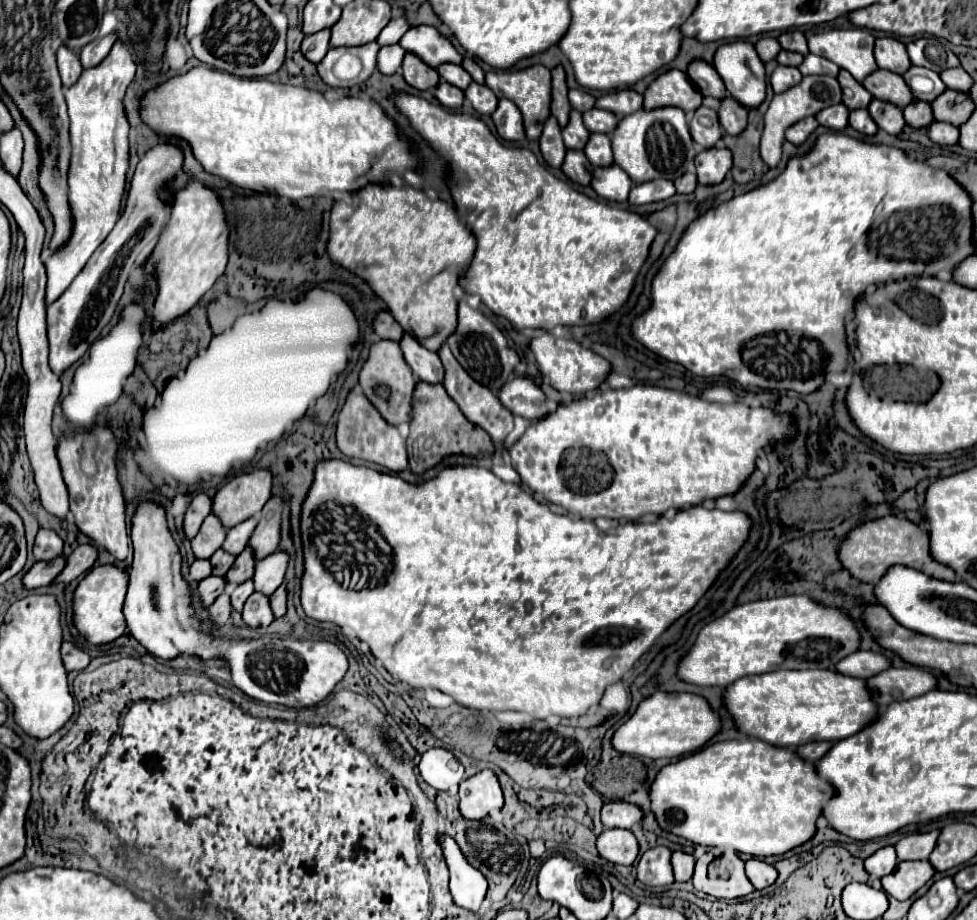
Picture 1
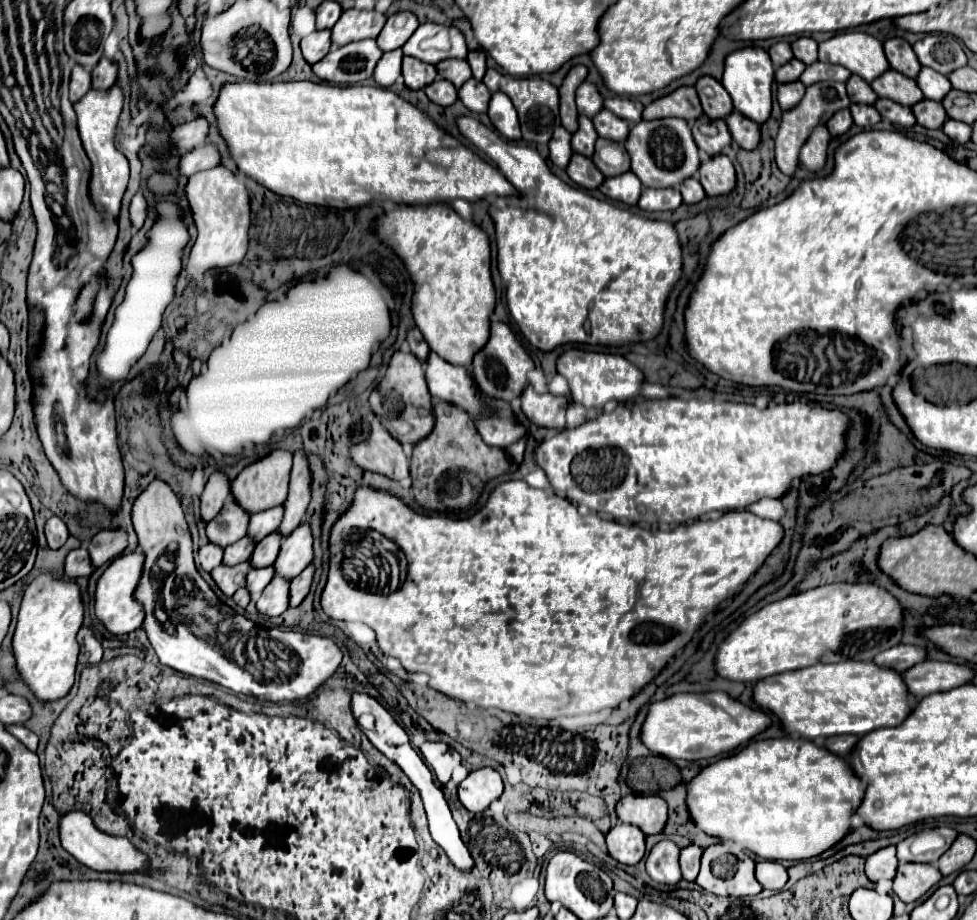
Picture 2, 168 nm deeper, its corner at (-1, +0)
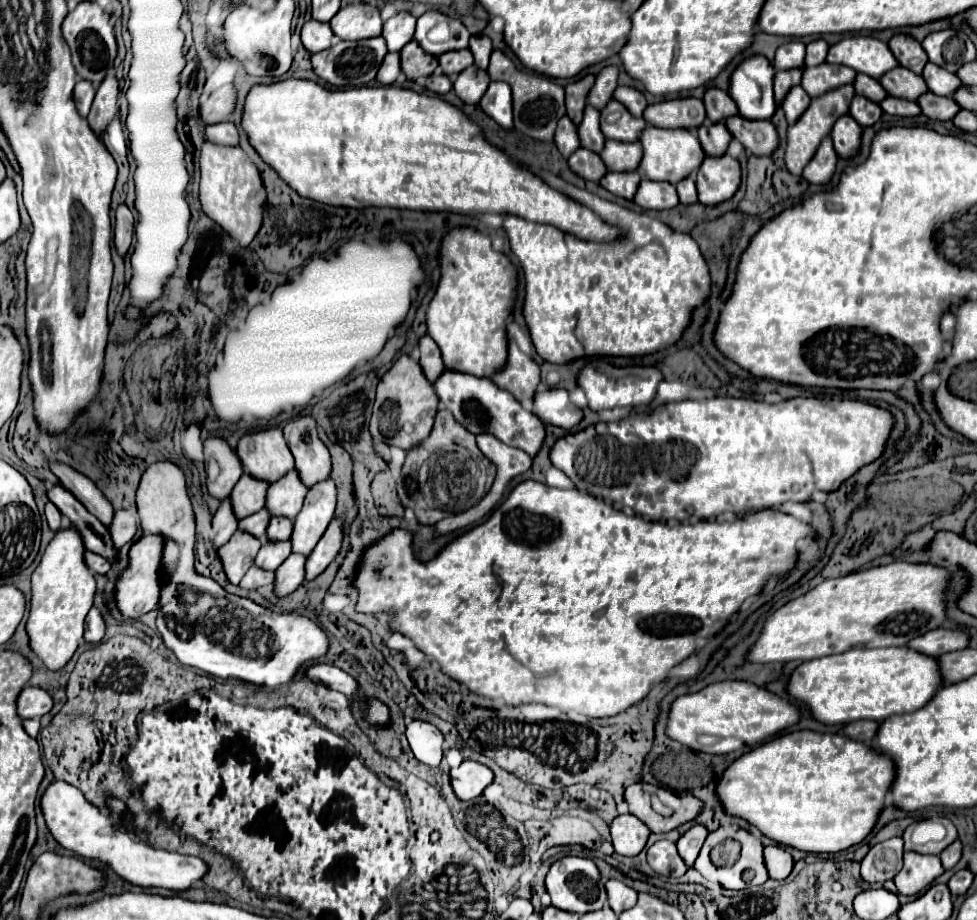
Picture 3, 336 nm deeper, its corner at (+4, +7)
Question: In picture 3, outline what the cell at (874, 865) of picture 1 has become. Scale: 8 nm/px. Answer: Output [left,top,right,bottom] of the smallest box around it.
[862,838,902,884]

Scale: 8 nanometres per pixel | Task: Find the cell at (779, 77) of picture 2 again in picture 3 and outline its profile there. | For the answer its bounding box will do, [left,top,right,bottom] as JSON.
[774,70,802,102]

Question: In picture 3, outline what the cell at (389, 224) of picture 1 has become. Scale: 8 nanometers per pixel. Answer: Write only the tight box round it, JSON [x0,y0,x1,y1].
[426,226,516,378]

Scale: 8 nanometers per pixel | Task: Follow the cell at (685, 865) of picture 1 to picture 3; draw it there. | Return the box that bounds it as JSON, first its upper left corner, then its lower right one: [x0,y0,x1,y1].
[676,824,706,866]

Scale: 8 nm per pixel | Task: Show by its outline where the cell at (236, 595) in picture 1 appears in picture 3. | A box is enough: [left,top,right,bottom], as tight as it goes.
[254,540,290,570]

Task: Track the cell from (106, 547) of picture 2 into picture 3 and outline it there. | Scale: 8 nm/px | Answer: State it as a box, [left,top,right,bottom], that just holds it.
[108,510,136,548]

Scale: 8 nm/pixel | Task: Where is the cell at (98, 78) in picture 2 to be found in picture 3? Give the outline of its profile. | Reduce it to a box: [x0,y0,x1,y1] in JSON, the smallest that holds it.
[88,76,118,134]

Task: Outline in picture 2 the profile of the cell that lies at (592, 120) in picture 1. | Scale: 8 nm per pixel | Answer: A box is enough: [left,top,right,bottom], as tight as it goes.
[593,109,631,143]

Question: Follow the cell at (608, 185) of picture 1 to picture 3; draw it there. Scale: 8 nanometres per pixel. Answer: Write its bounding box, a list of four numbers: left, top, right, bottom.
[600,170,640,200]

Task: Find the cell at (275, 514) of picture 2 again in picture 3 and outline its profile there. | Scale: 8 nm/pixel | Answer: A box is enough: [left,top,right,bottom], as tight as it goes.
[264,470,308,518]

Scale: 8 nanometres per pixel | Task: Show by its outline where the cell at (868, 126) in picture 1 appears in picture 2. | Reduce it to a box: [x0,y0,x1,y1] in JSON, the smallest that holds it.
[849,103,881,127]

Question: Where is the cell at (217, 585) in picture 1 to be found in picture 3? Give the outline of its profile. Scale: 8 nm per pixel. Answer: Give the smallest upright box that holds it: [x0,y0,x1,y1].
[218,532,260,584]

